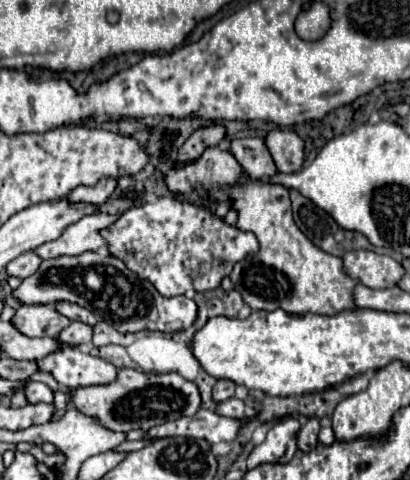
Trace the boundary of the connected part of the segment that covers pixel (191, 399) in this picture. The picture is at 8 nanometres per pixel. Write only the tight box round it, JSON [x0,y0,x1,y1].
[70,368,200,432]

